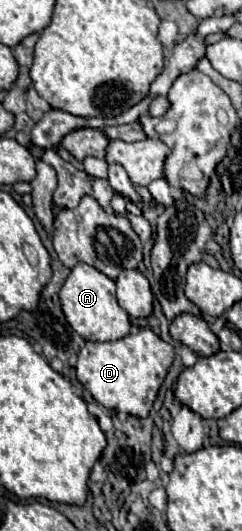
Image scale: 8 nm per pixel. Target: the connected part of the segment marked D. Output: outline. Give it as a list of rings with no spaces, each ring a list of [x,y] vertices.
[[[138,329],[116,341],[86,341],[78,353],[76,379],[92,393],[92,397],[112,409],[136,417],[148,417],[152,403],[172,365],[174,347],[162,341],[152,329]]]

